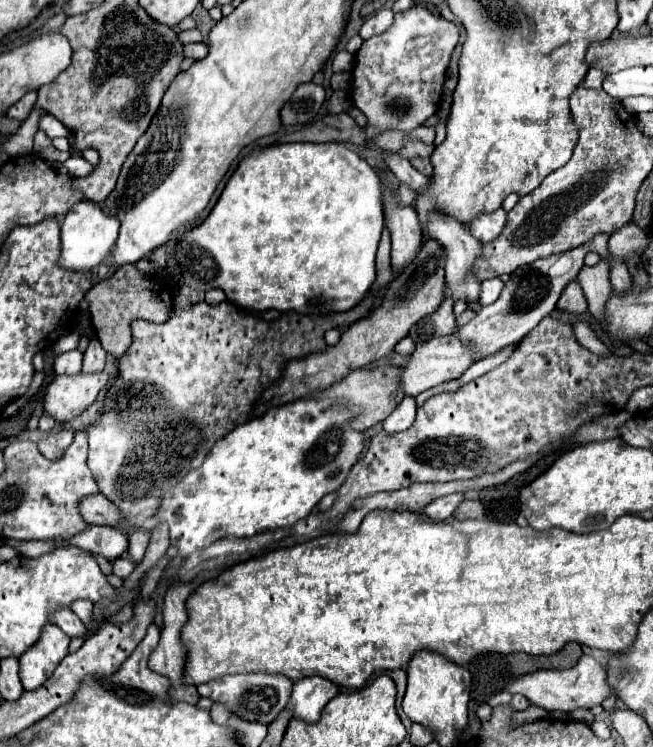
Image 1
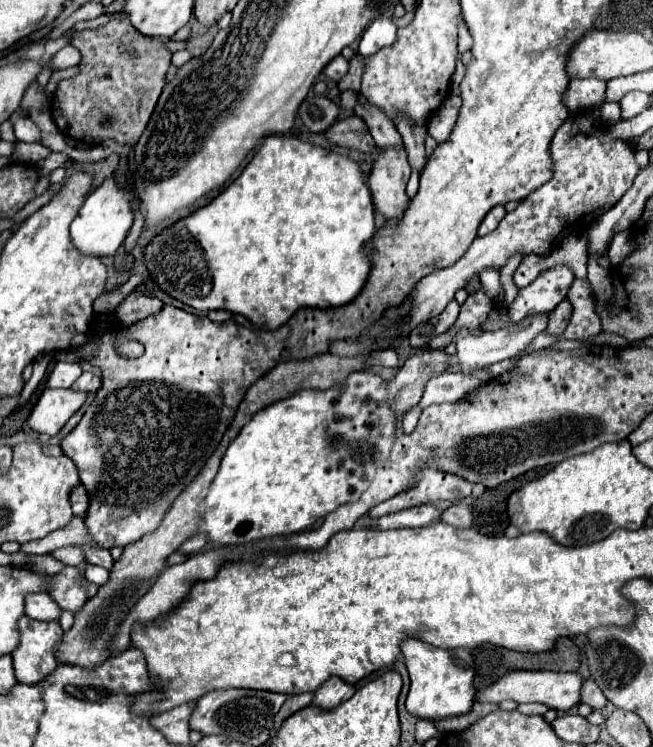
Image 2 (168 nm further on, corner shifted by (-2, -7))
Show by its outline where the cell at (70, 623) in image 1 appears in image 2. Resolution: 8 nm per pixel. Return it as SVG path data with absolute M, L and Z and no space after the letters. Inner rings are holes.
M31 593L25 599L25 615L41 621L53 621L53 619L59 619L61 609L47 593Z

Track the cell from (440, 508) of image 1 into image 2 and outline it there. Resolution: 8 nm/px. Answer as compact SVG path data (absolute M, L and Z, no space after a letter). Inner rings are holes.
M417 505L411 509L403 509L399 513L383 515L379 519L373 519L369 515L363 515L357 523L361 527L373 527L373 529L399 529L399 527L423 527L429 525L439 511L433 505Z

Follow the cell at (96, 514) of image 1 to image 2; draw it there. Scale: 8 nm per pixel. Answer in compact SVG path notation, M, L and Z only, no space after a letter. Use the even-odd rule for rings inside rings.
M79 485L79 487L75 487L75 491L71 491L71 509L75 515L85 517L87 507L89 507L89 495L87 495L85 487Z

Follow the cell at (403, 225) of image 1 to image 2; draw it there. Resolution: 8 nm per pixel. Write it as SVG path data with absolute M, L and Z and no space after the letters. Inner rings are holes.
M379 151L373 169L367 177L369 191L373 195L375 211L383 219L399 219L409 205L405 193L411 167L407 161L407 151Z

